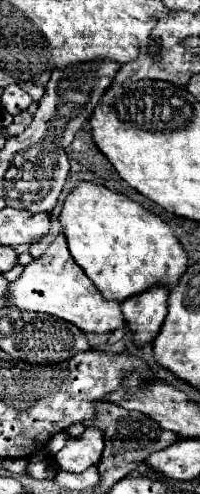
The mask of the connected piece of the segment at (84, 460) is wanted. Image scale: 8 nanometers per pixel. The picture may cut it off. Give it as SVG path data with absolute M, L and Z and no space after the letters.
M88 427L80 437L68 439L68 443L58 451L44 451L46 459L54 461L58 469L71 473L82 473L88 467L97 465L104 449L102 431Z

